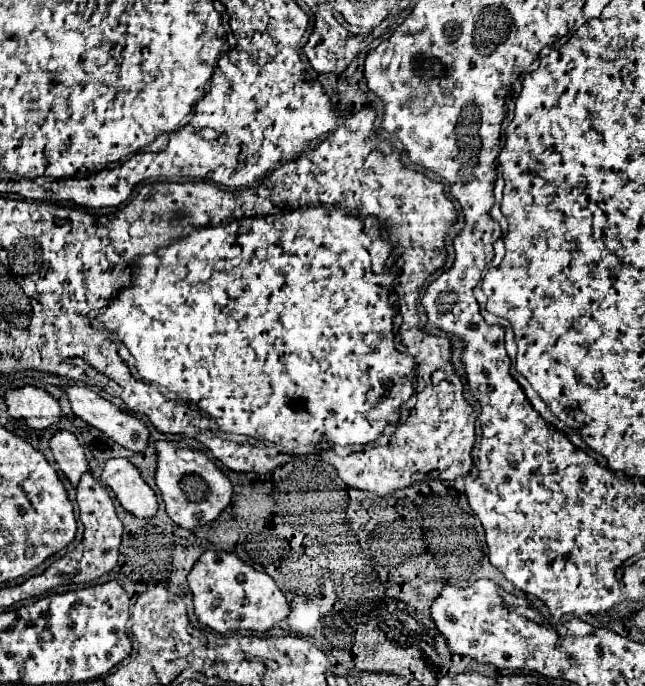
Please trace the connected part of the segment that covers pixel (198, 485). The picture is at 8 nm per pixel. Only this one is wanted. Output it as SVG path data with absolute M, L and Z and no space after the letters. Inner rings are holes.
M158 441L158 471L156 471L156 485L162 493L166 503L166 513L174 523L184 529L196 529L210 521L214 521L230 503L232 499L232 483L230 479L200 451L192 451L192 459L184 459L180 449L176 449L168 441Z

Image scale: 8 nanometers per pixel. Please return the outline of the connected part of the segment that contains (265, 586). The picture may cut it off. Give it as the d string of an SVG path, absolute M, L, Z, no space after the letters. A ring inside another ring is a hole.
M206 551L198 563L194 565L194 569L188 575L188 587L192 591L194 597L194 611L196 617L202 625L218 631L218 633L226 633L226 631L260 631L266 633L272 627L276 627L282 619L286 619L290 615L290 605L286 603L284 593L276 587L274 579L270 575L266 575L264 571L256 571L254 567L246 565L244 561L240 561L234 553L224 553L224 551Z

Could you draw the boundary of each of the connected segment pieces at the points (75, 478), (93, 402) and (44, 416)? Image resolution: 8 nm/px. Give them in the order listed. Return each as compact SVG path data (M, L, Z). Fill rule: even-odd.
M58 431L52 439L50 439L50 447L52 447L52 455L56 459L56 463L60 465L62 473L70 479L70 483L74 487L78 487L80 477L84 473L90 471L86 455L84 455L84 447L78 443L76 435L70 431Z
M76 385L76 387L64 387L64 393L66 397L70 399L70 405L72 405L72 411L74 415L78 415L80 419L84 419L90 427L102 431L104 435L108 435L110 439L114 439L118 445L134 451L134 453L140 453L146 449L148 445L148 437L150 437L150 431L146 427L146 423L136 417L136 415L130 415L130 413L124 413L120 411L114 403L106 401L104 397L100 397L98 393L94 393L92 389L88 389L86 385Z
M26 385L22 389L8 391L4 401L14 419L36 431L46 431L52 425L58 425L62 419L58 401L38 387Z

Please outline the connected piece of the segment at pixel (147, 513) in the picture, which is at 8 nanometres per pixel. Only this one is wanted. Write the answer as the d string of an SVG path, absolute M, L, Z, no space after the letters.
M108 459L102 481L114 491L116 499L128 513L140 519L150 519L158 513L154 489L144 483L140 471L128 459Z

